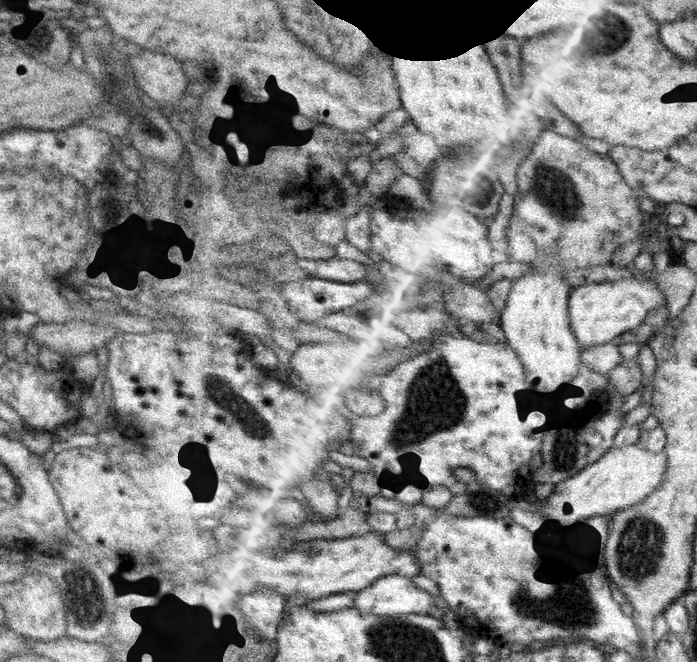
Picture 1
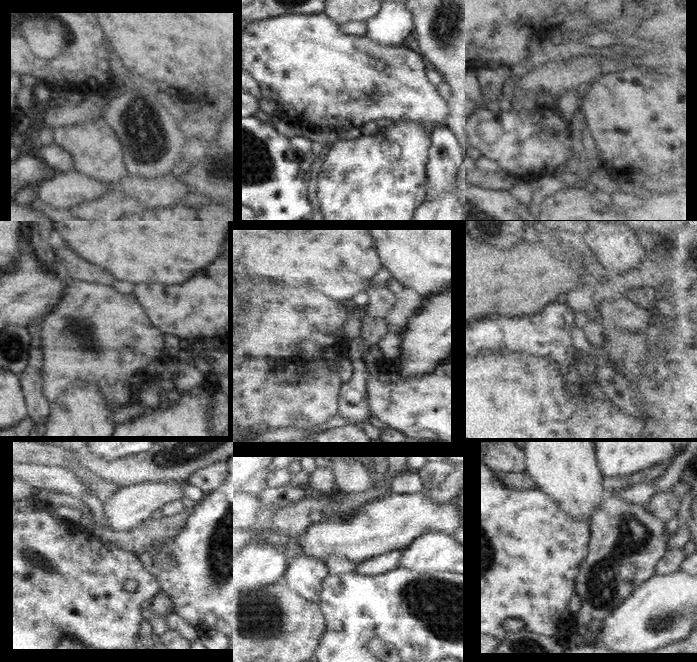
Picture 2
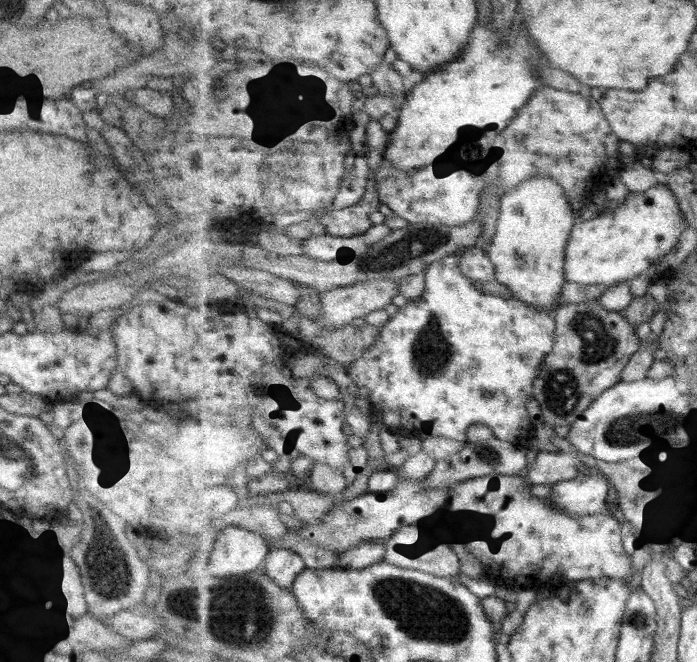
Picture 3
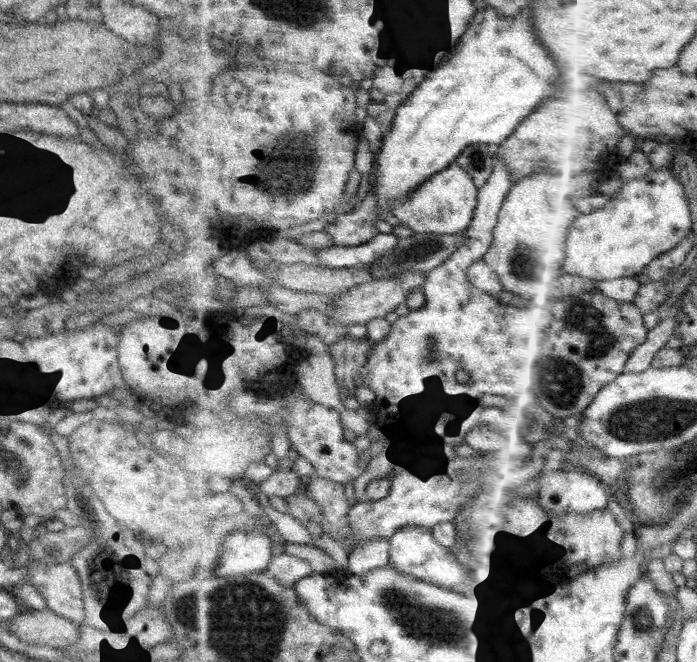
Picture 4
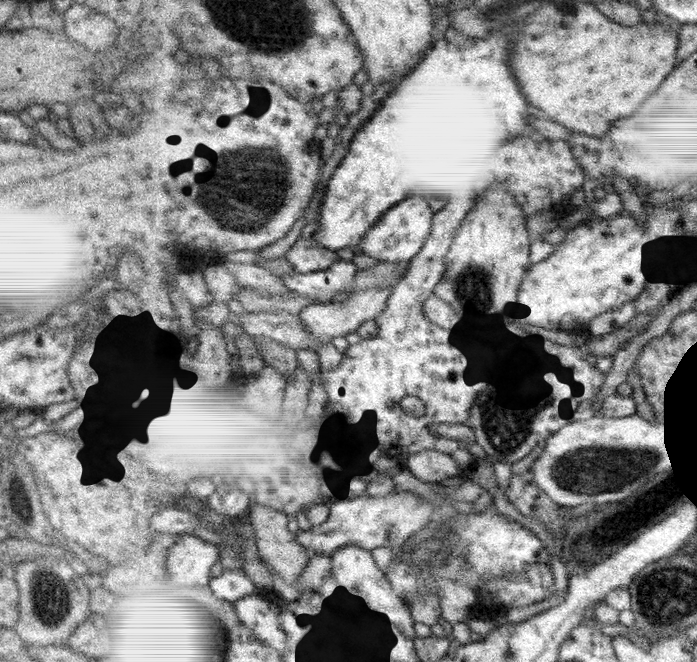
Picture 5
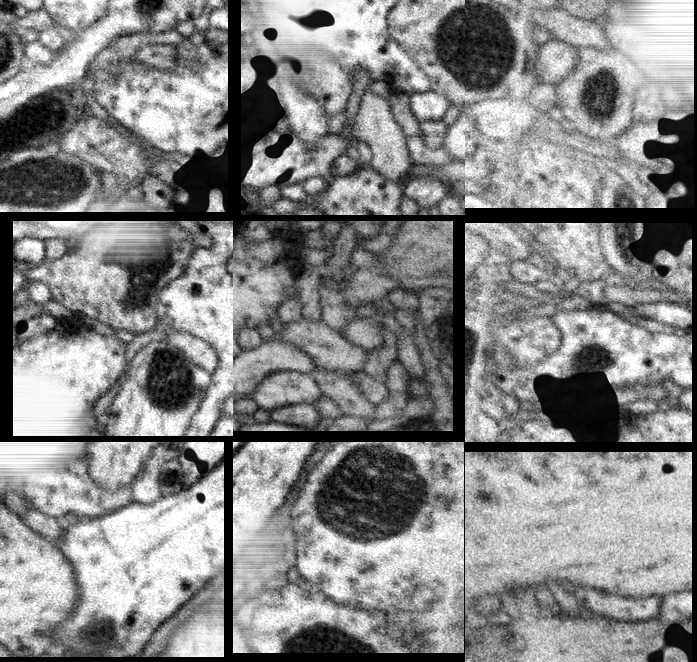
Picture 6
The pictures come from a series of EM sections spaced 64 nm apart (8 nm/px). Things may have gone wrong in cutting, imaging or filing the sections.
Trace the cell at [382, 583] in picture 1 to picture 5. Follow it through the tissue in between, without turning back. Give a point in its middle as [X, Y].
[354, 567]

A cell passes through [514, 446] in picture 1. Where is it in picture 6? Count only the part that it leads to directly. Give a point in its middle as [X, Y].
[230, 313]

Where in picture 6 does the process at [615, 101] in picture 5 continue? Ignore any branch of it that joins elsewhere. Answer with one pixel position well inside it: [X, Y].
[13, 585]

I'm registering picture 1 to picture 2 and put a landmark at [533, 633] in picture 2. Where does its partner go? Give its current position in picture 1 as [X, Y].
[491, 487]

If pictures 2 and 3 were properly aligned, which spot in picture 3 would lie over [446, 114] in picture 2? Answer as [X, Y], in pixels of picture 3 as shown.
[640, 578]

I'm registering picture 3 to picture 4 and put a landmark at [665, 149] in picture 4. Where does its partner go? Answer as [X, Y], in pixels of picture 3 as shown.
[664, 156]

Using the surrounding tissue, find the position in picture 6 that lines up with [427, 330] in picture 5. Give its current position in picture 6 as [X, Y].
[218, 340]

